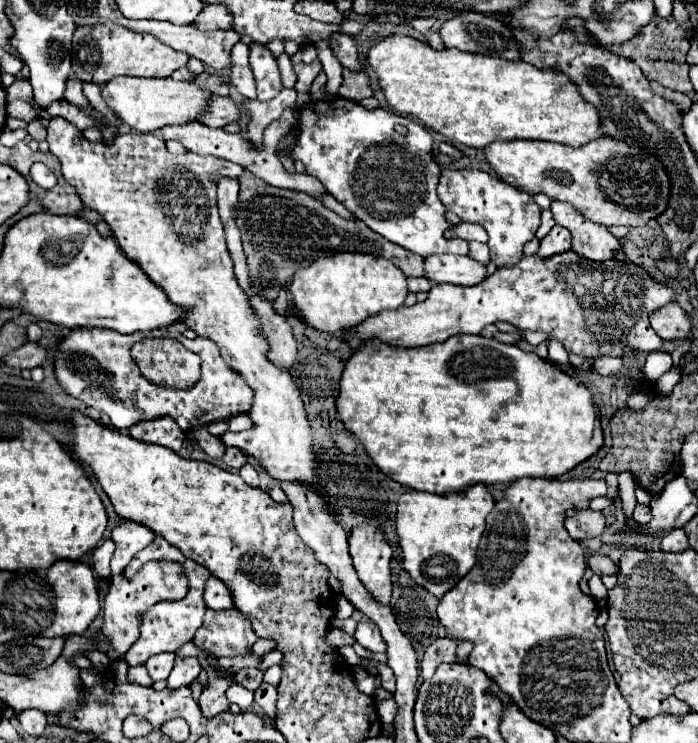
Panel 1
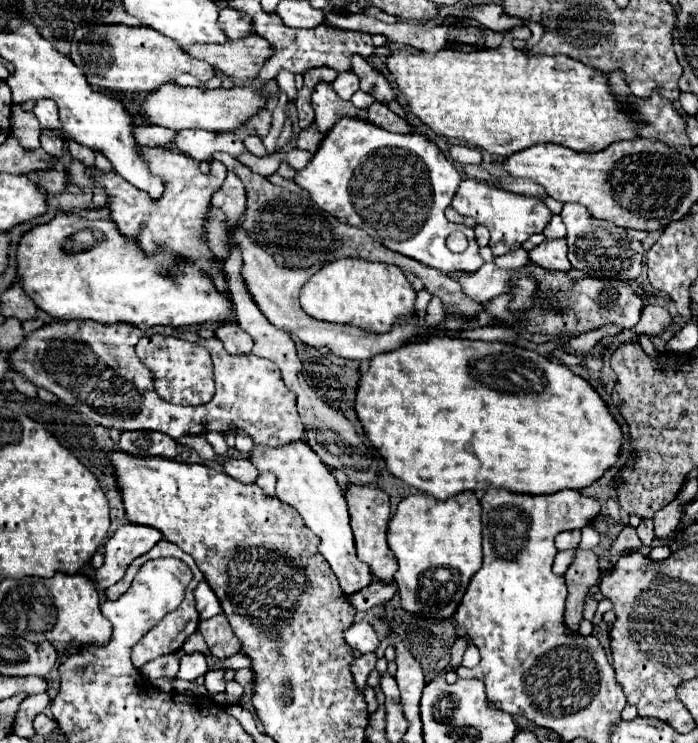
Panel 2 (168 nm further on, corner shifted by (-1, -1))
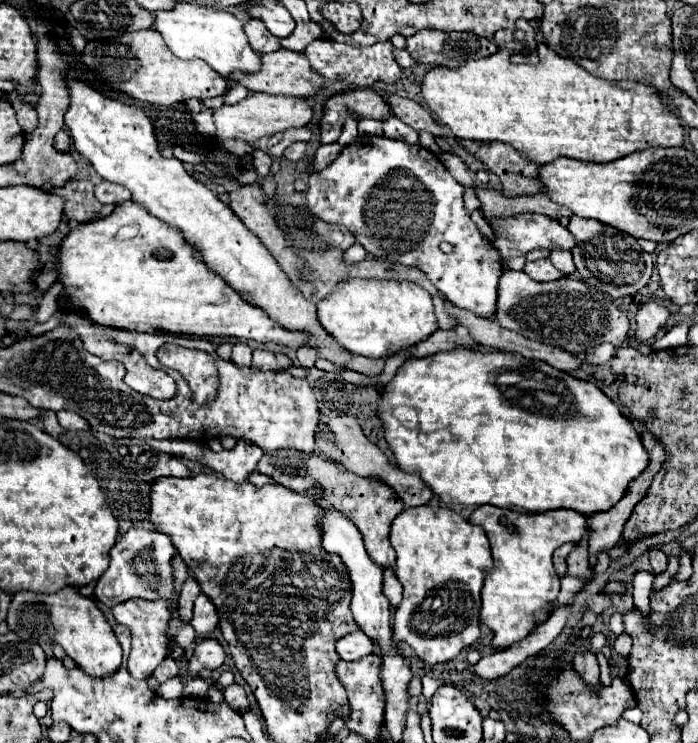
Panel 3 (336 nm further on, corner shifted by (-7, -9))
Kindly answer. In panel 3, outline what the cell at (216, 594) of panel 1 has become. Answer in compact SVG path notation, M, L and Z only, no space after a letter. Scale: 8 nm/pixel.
M199 594L195 606L193 606L193 618L191 618L191 626L195 628L197 634L205 634L209 636L219 624L219 616L217 616L217 610L213 606L213 602L205 596L205 594Z

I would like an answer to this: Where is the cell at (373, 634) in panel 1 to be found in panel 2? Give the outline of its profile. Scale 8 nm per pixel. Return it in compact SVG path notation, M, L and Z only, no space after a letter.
M355 622L351 628L347 628L347 632L343 636L345 636L345 642L351 648L357 648L361 654L375 652L381 642L379 636L375 634L373 626L367 622Z

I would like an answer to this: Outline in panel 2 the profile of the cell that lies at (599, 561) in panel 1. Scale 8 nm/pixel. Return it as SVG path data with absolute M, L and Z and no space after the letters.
M579 550L565 576L567 576L567 586L569 586L565 620L571 630L577 630L579 622L583 620L585 594L601 578L597 554L593 550Z

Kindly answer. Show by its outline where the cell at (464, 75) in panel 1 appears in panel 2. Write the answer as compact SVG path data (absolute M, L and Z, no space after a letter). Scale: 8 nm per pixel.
M511 40L503 42L501 46L493 48L493 50L475 50L475 52L457 52L457 50L439 50L435 54L425 54L425 52L399 52L399 54L391 54L385 58L385 64L391 72L391 76L397 82L397 90L405 96L409 110L423 122L427 124L435 134L439 136L447 136L447 138L457 138L463 140L467 146L485 150L489 154L497 154L497 156L511 156L519 150L525 150L533 144L543 144L543 142L553 142L553 144L561 144L567 146L571 150L577 152L599 152L603 148L607 148L609 144L617 142L617 140L633 140L635 138L635 122L633 116L629 114L629 110L619 108L615 96L609 94L607 88L607 78L603 76L603 72L593 70L577 60L571 60L567 56L543 56L543 54L535 54L535 56L527 56L523 52L519 52L517 48L513 48Z

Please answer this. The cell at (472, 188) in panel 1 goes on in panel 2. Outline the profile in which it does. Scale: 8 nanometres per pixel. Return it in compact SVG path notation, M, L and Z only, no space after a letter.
M465 178L461 182L459 190L453 196L451 208L455 208L463 216L473 218L477 224L483 224L489 230L489 234L491 234L489 248L493 250L495 256L501 256L501 254L507 254L511 250L521 248L521 244L529 236L533 236L537 232L543 232L543 228L551 220L549 208L545 204L541 204L537 198L511 194L511 192L505 192L497 186L489 186L485 182L471 180L471 178Z

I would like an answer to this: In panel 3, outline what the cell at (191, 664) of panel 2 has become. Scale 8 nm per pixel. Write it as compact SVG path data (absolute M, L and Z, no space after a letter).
M213 636L201 638L197 642L197 646L193 648L193 656L189 658L189 672L193 676L197 676L203 668L215 670L215 668L223 666L225 656L227 654L225 654L225 650L223 650L223 646L219 644L217 638L213 638Z

